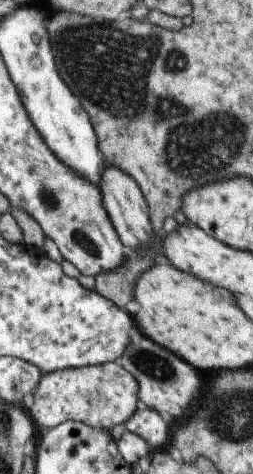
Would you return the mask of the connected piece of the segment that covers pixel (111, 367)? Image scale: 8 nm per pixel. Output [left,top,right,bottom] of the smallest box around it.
[30,362,140,431]

